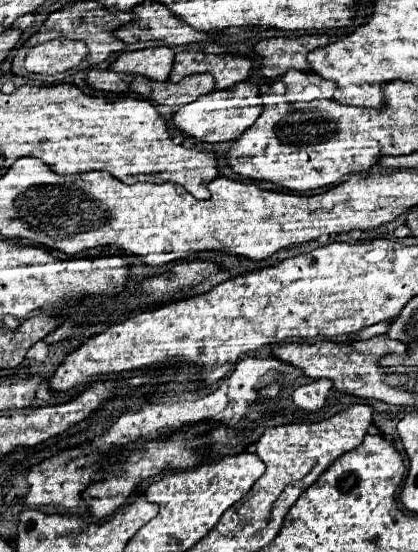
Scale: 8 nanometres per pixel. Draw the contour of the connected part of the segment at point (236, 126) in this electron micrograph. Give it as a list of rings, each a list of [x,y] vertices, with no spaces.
[[[240,82],[234,88],[226,88],[226,90],[214,90],[206,96],[200,96],[194,102],[190,102],[182,110],[178,110],[172,116],[172,122],[180,132],[184,132],[186,136],[192,136],[200,142],[210,142],[210,144],[230,142],[230,140],[238,138],[246,128],[250,128],[254,124],[254,120],[260,116],[262,102],[260,102],[258,94],[260,94],[258,86],[254,86],[250,82]]]

